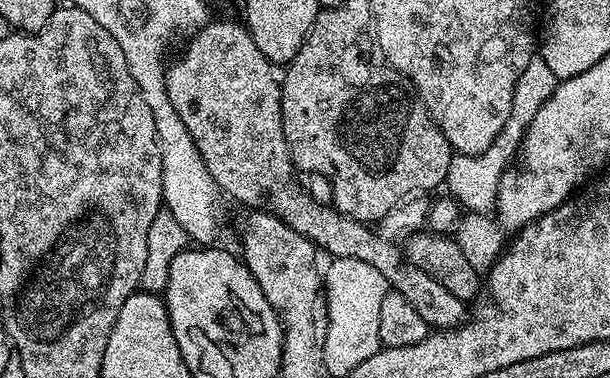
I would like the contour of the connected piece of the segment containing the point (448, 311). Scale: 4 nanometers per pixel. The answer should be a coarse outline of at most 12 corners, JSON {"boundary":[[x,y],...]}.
{"boundary":[[215,18],[165,90],[222,195],[328,257],[369,262],[425,318],[468,305],[398,243],[311,192],[283,89],[246,27]]}

